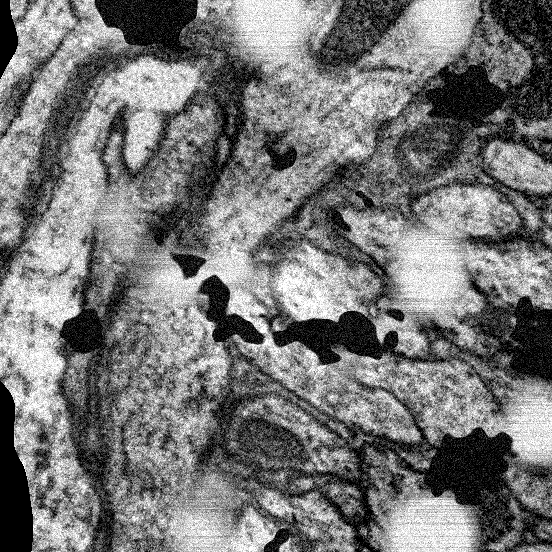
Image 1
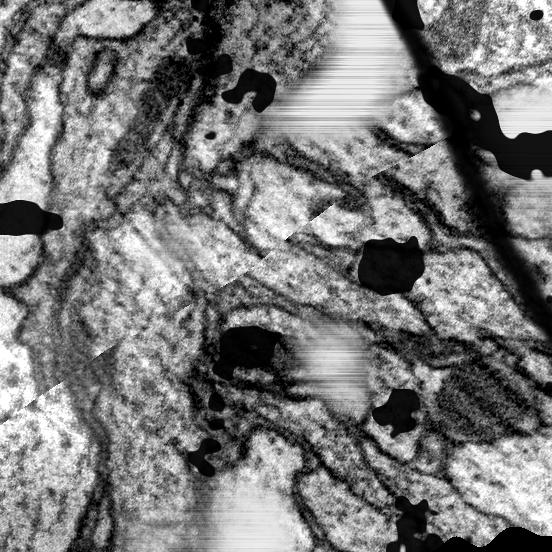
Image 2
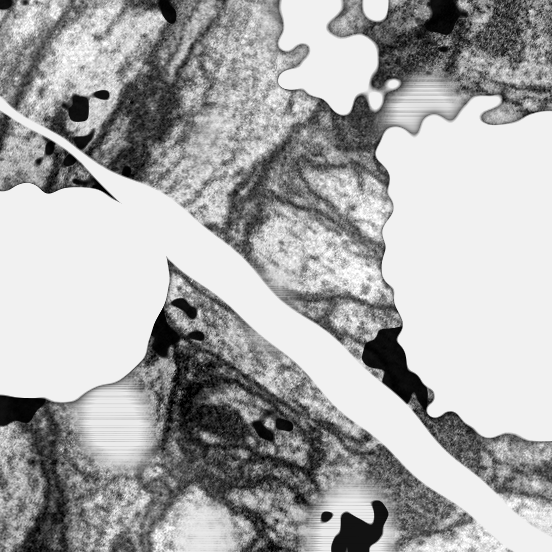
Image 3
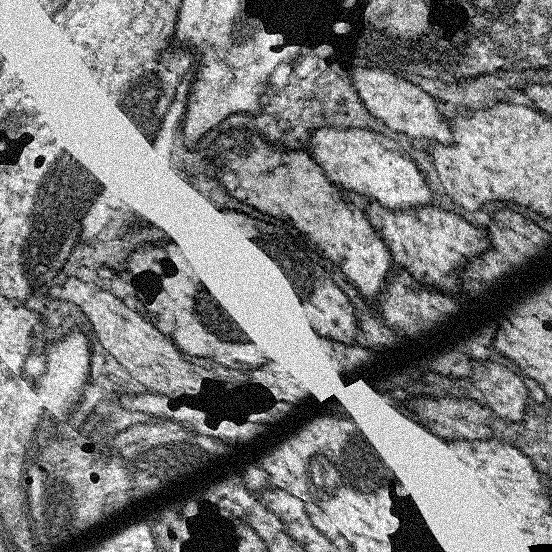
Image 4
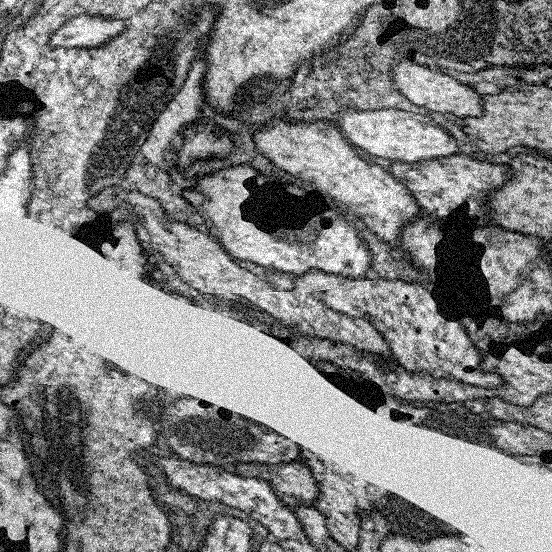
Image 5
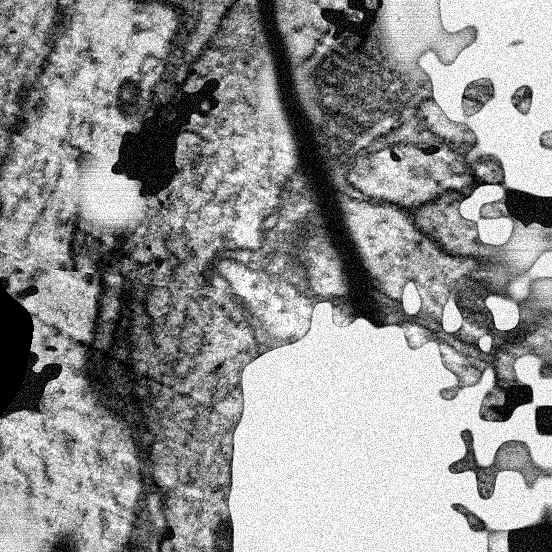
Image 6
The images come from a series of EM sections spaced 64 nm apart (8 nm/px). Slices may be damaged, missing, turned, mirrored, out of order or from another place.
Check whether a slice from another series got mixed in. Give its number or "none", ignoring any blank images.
none

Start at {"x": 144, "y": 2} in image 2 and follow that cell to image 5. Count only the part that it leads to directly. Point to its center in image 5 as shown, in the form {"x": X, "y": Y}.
{"x": 82, "y": 31}

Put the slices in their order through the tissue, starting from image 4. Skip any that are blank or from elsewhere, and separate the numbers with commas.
4, 5, 2, 1, 3, 6

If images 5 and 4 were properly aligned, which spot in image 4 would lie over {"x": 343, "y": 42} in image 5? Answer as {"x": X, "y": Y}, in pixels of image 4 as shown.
{"x": 313, "y": 64}

